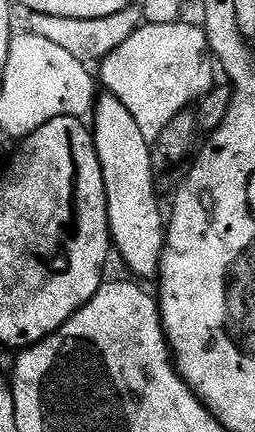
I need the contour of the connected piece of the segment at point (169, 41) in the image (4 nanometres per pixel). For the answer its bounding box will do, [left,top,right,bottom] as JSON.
[99,21,215,145]

